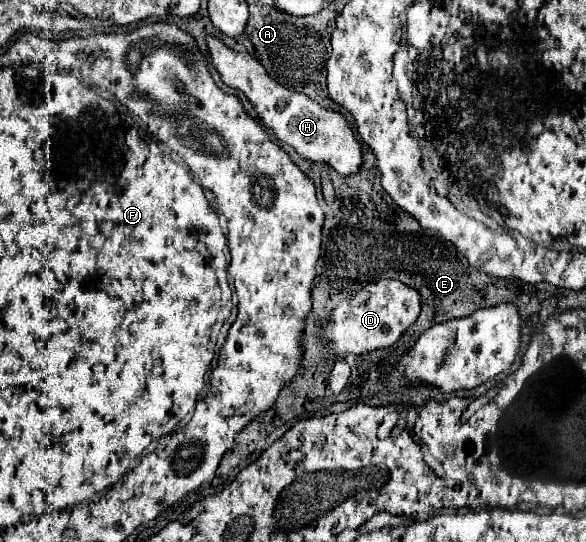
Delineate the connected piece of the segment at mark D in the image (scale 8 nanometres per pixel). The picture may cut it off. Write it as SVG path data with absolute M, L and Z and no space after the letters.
M378 280L374 284L368 284L360 292L356 292L352 298L342 300L340 306L332 310L332 318L322 332L322 336L328 340L328 356L326 358L332 358L332 356L342 358L344 354L366 354L372 350L390 348L408 330L408 326L412 326L416 322L418 314L420 314L420 296L416 290L404 286L398 280Z

